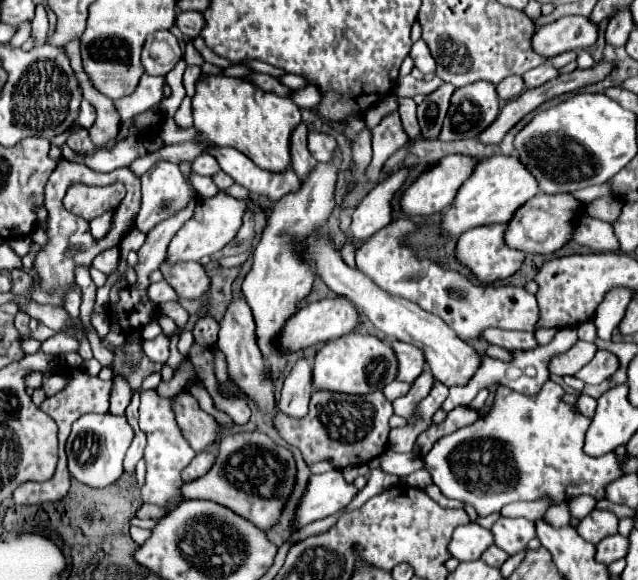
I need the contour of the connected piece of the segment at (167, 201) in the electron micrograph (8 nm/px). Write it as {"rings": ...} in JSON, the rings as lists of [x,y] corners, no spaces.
{"rings":[[[167,161],[157,163],[149,173],[145,173],[141,177],[141,183],[143,183],[143,199],[141,199],[141,209],[139,209],[139,215],[137,215],[135,223],[137,223],[137,229],[143,231],[143,233],[151,231],[163,219],[169,219],[169,217],[177,215],[193,199],[197,199],[197,191],[187,183],[179,165],[173,165],[173,163],[167,163]]]}

